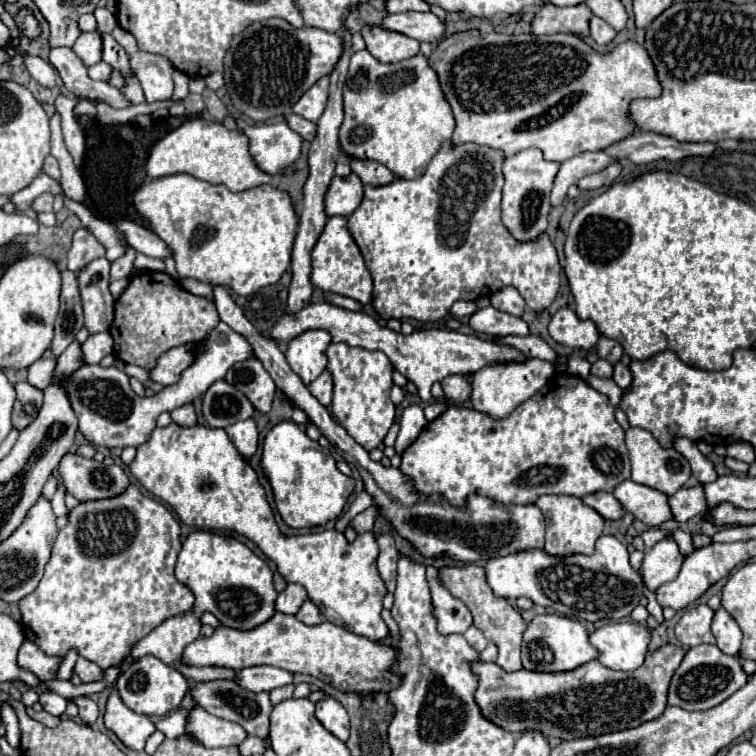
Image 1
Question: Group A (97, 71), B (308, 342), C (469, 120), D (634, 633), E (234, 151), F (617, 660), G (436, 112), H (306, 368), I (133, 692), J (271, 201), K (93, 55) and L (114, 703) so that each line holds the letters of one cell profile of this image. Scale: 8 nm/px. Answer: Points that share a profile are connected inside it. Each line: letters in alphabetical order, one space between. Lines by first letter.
A
B H
C
D F
E
G
I
J
K
L

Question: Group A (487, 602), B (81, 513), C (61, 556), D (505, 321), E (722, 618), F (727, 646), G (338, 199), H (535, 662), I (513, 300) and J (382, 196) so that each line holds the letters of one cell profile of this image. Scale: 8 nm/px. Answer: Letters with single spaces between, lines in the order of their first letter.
A
B C
D
E F
G
H
I
J

